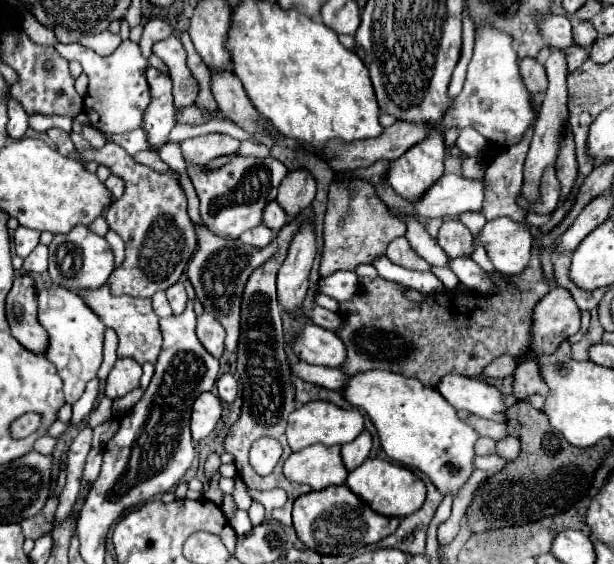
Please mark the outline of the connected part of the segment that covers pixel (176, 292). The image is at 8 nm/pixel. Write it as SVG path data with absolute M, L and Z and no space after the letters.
M180 281L174 283L172 287L166 289L166 295L168 295L168 301L172 305L172 311L176 315L180 315L184 311L184 307L186 307L186 291L184 291L184 285Z

